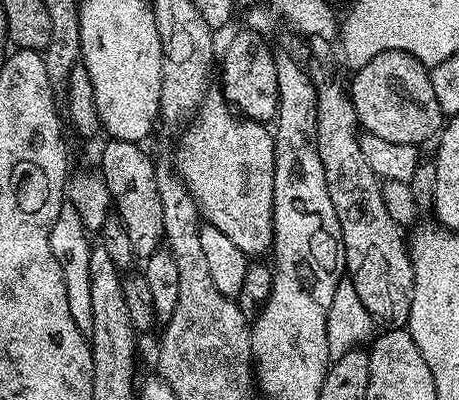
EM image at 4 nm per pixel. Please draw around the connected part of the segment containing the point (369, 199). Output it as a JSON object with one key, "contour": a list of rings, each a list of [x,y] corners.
{"contour":[[[318,83],[317,96],[317,152],[321,156],[321,164],[325,168],[325,180],[329,188],[329,200],[333,200],[333,208],[337,212],[337,224],[341,224],[341,236],[345,256],[343,265],[345,277],[353,284],[361,304],[365,304],[365,312],[369,312],[372,323],[376,327],[388,330],[401,330],[406,327],[409,312],[413,304],[415,291],[415,273],[411,263],[411,251],[405,241],[404,231],[395,223],[393,216],[385,208],[383,187],[376,178],[373,168],[369,168],[369,160],[365,160],[365,152],[361,152],[361,127],[353,100],[344,83]]]}

